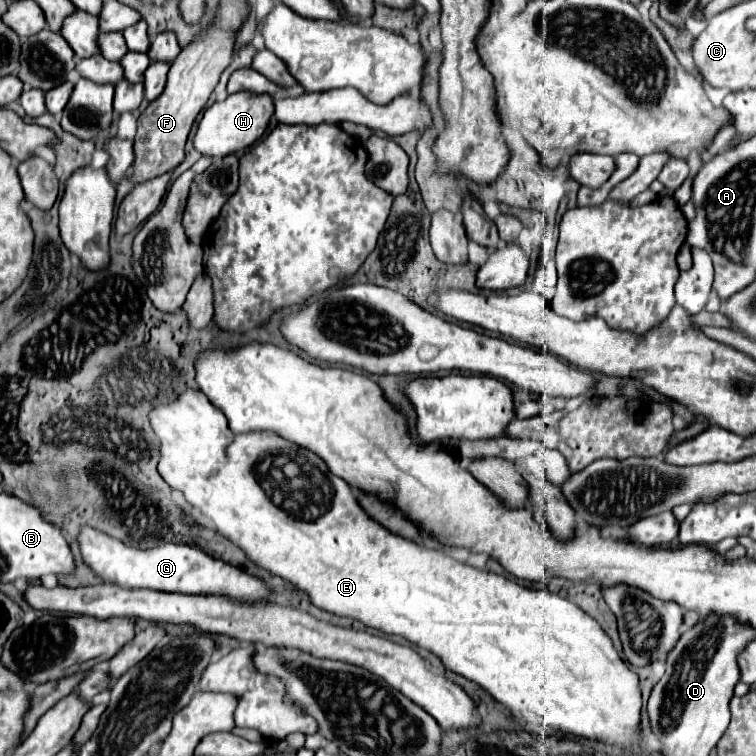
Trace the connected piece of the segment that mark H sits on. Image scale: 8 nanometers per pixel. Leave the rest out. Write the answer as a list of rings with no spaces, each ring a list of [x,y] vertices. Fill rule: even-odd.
[[[250,90],[236,92],[222,102],[214,102],[202,116],[198,124],[198,132],[194,136],[194,146],[198,152],[208,154],[212,158],[222,158],[238,150],[246,150],[252,146],[268,128],[270,118],[274,114],[274,100],[268,94],[254,94]]]

